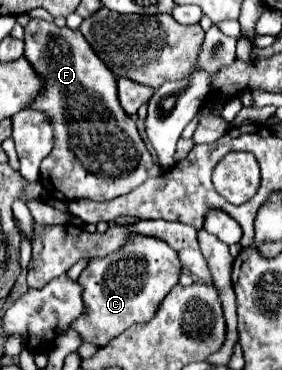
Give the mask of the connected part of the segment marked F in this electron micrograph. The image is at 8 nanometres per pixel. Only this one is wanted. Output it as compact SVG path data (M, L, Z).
M30 19L24 27L24 57L34 65L34 69L44 79L44 93L30 105L32 109L44 111L56 129L54 149L40 165L40 181L48 195L62 201L90 199L90 201L112 201L120 195L130 193L152 177L160 177L164 171L154 163L144 141L138 135L134 121L122 111L116 97L116 77L112 71L96 57L88 41L80 31L68 27L58 27L56 23L44 19Z

